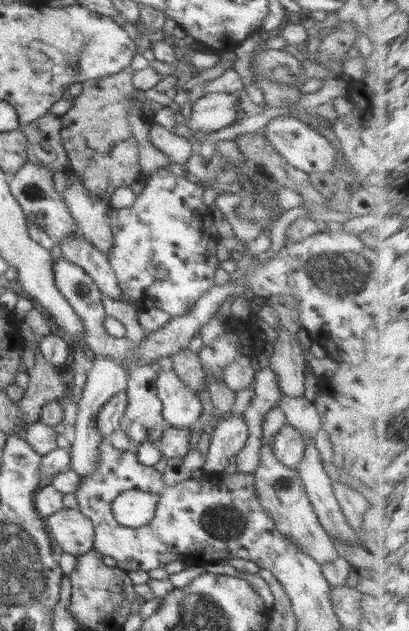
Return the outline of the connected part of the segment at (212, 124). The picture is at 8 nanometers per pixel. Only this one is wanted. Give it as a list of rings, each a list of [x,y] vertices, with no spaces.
[[[207,93],[195,100],[186,125],[191,133],[212,133],[237,121],[239,97],[235,93]]]

